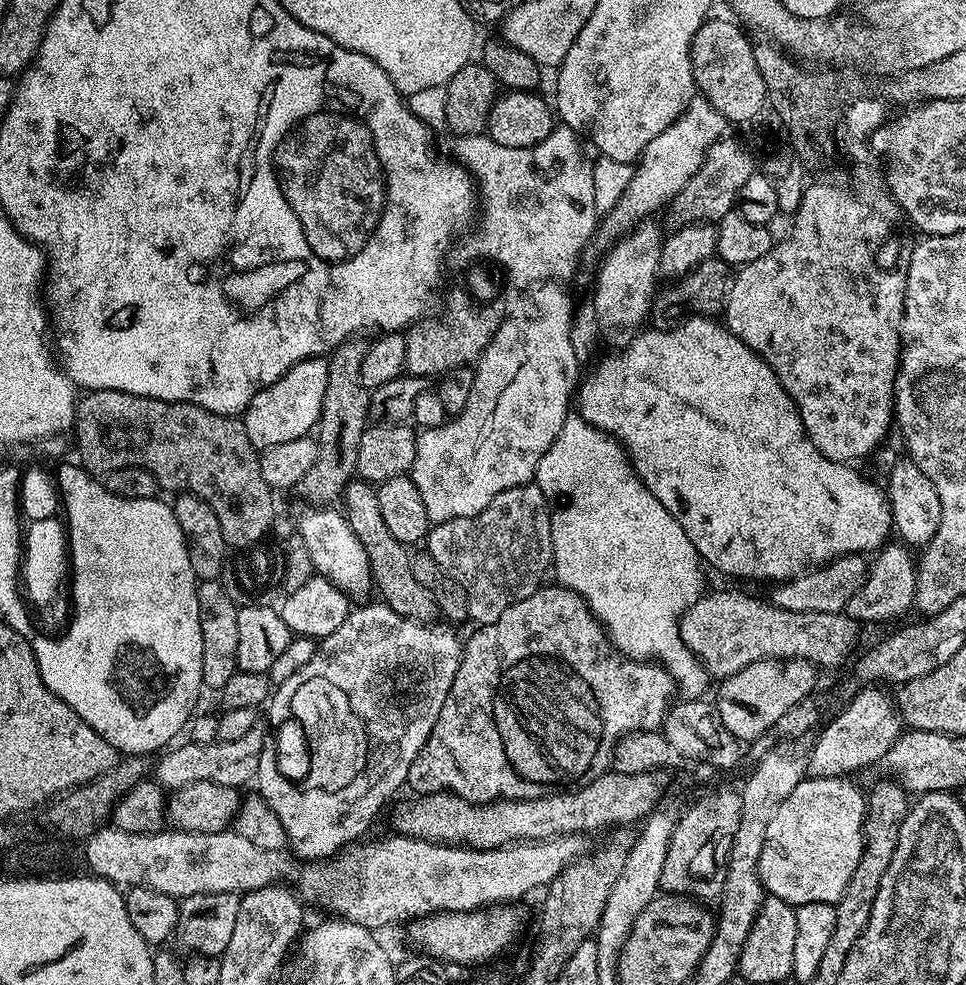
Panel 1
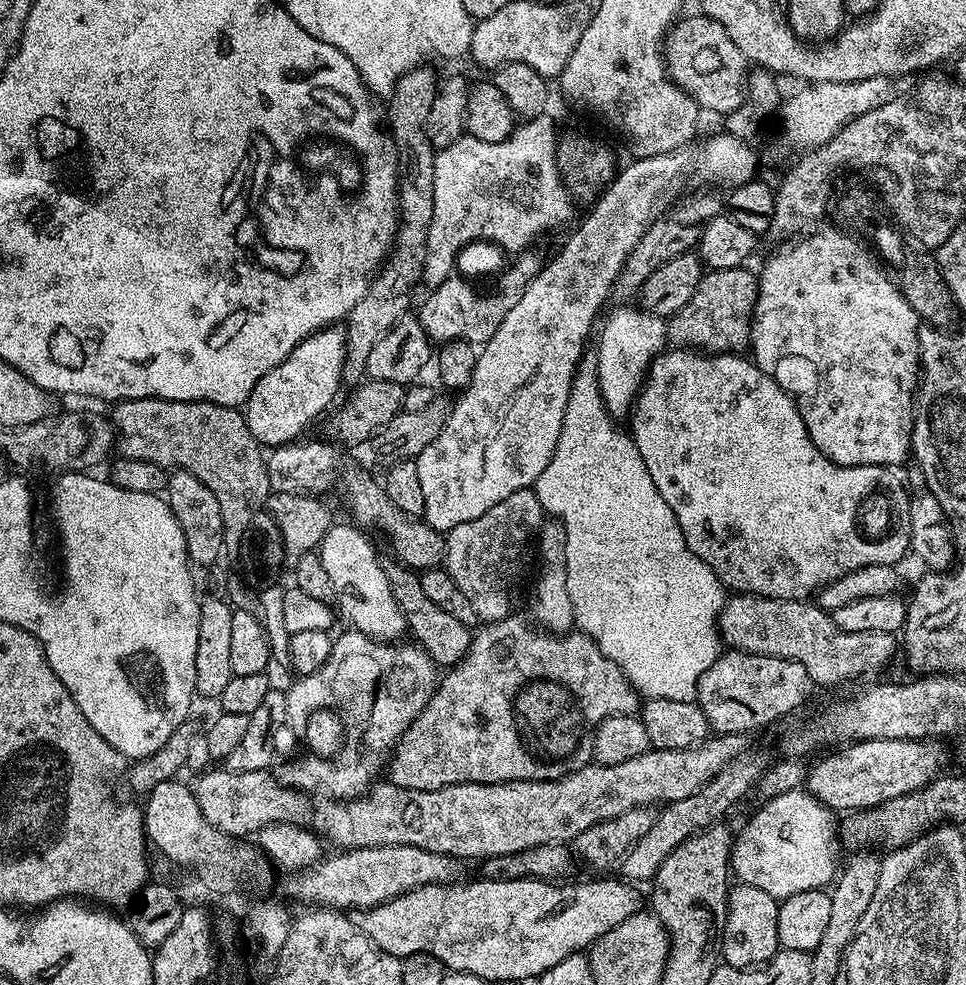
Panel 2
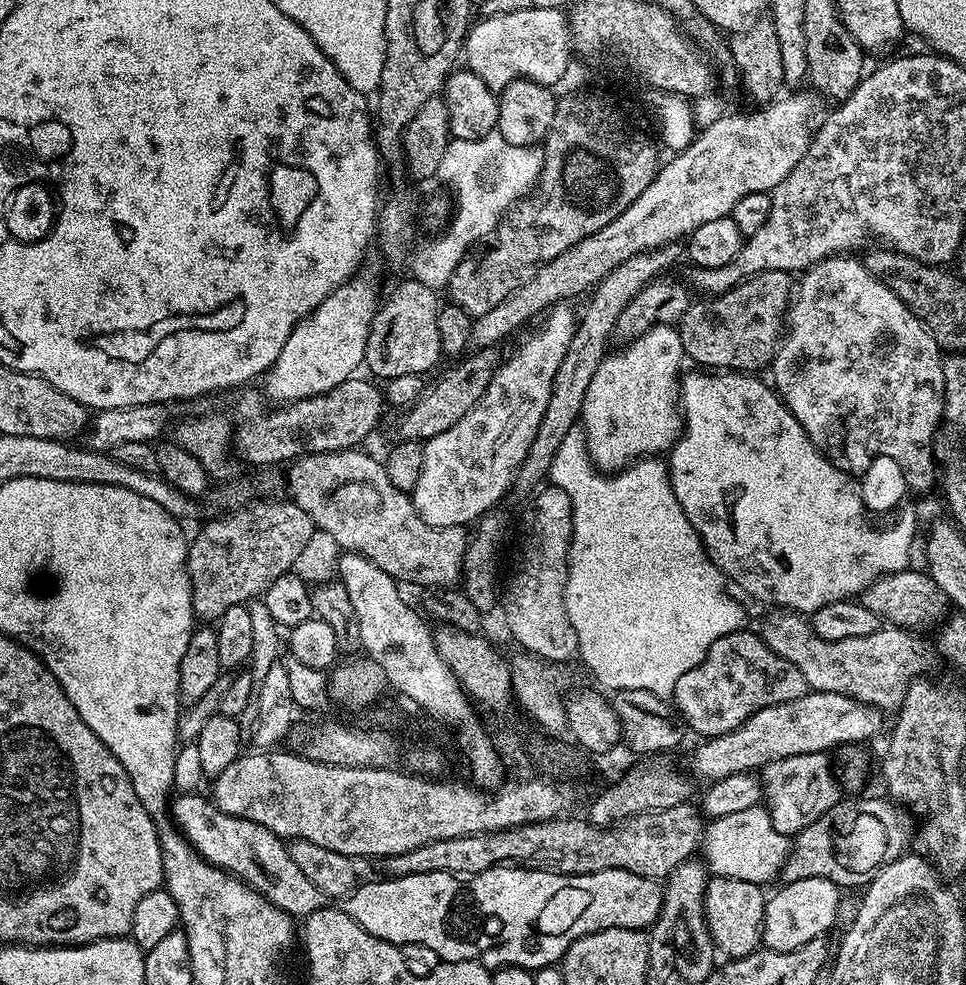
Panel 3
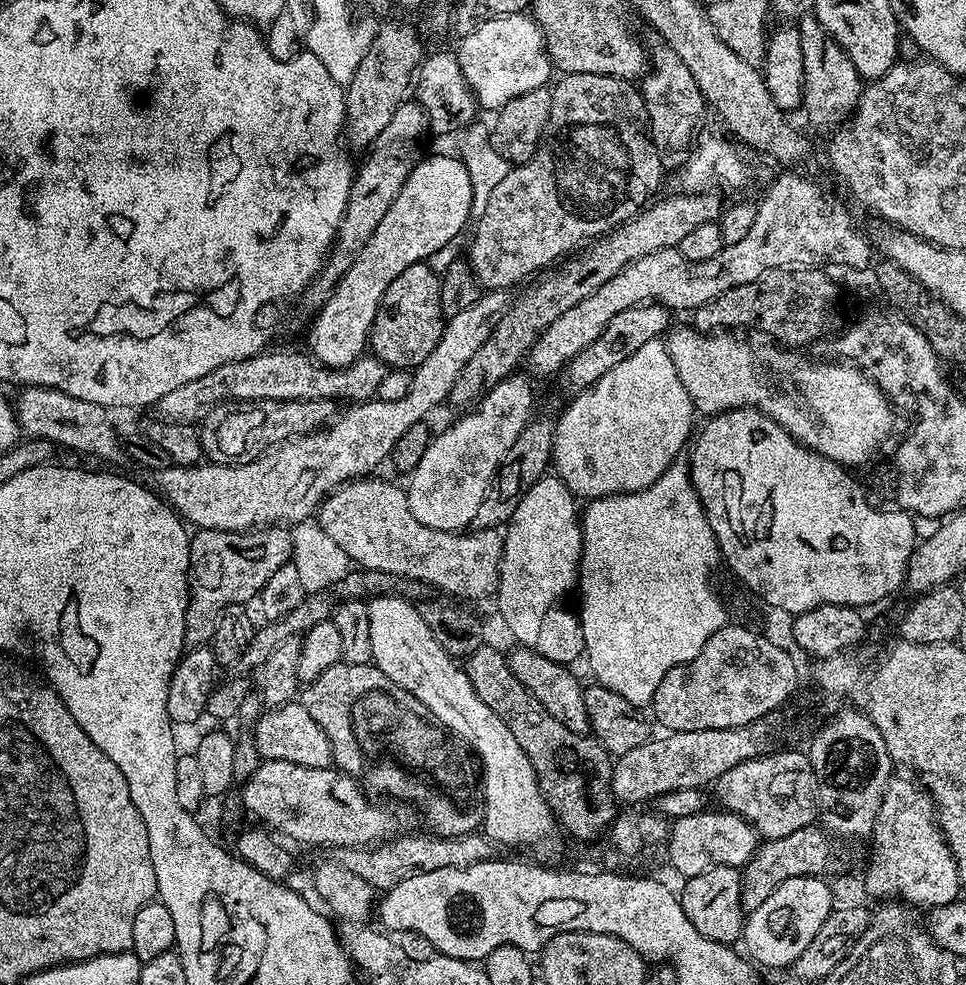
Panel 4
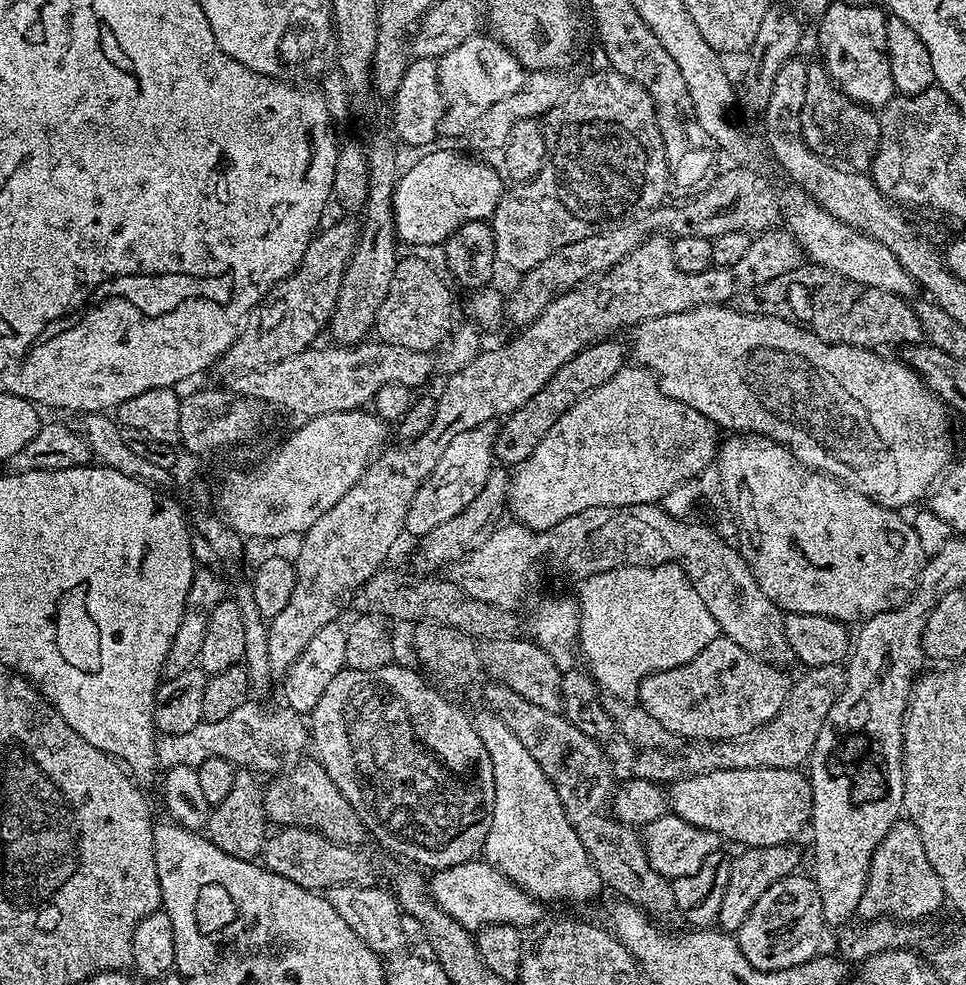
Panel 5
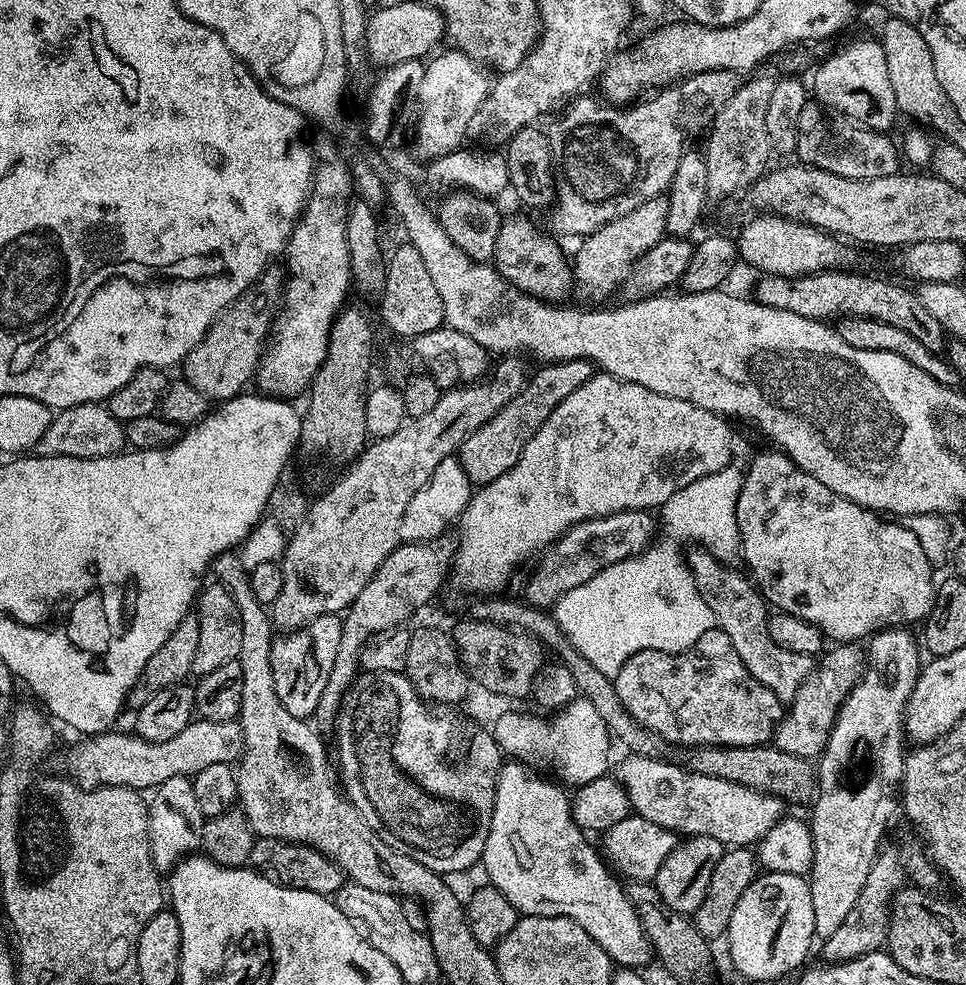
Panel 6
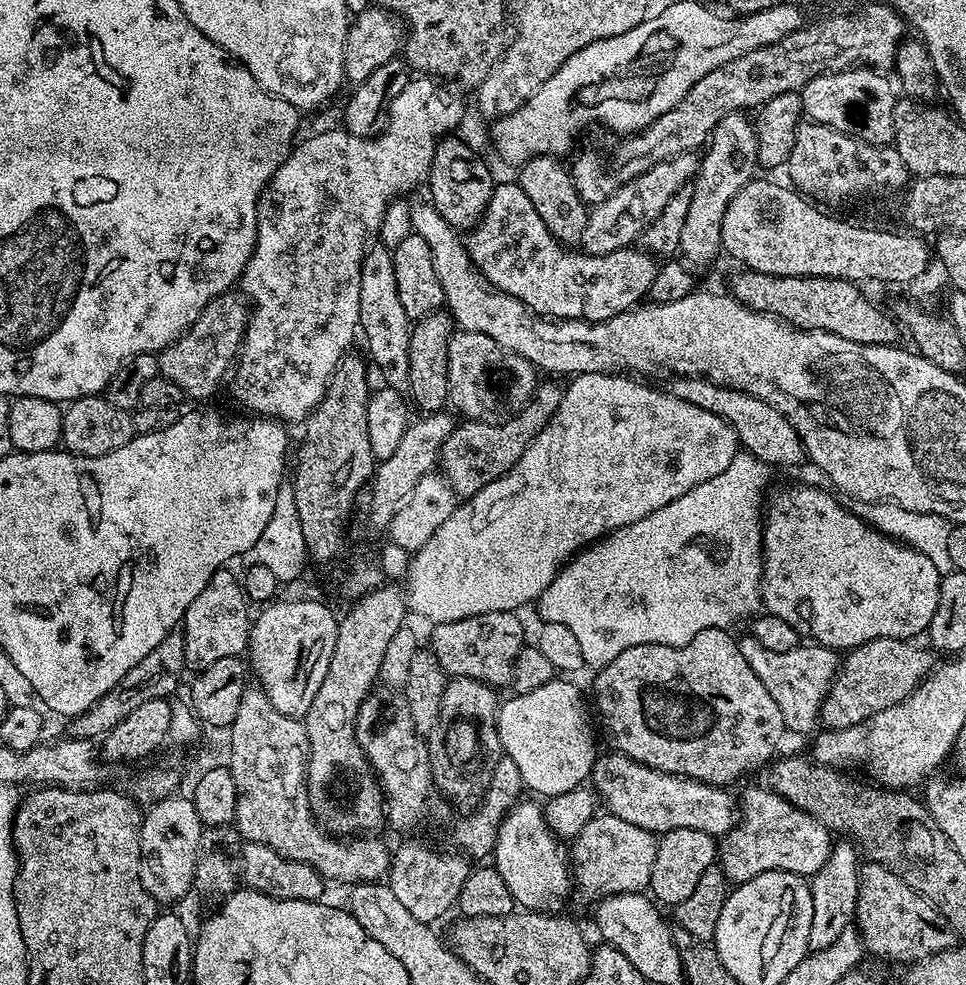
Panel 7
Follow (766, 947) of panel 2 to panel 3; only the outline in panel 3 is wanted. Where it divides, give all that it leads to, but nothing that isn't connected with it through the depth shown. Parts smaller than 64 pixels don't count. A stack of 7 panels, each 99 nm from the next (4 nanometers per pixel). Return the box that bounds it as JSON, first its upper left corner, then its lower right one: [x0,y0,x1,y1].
[704,876,766,960]

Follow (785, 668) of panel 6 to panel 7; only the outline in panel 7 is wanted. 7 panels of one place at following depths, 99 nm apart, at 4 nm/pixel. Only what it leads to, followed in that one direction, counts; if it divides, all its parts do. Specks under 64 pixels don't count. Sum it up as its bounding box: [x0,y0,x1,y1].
[738,634,841,733]

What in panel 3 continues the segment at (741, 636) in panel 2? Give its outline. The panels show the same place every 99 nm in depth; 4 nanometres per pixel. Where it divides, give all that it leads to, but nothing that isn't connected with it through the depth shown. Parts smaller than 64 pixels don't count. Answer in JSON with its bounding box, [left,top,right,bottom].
[762,615,928,713]

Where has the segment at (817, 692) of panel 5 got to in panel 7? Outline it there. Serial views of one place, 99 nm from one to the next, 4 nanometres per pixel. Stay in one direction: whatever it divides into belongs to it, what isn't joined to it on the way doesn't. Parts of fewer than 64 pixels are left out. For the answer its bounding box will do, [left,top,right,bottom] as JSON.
[820,639,935,729]

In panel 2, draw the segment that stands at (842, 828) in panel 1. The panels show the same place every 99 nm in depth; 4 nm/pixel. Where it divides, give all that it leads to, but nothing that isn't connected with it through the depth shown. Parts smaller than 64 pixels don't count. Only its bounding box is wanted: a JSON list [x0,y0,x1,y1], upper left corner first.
[730,790,838,902]

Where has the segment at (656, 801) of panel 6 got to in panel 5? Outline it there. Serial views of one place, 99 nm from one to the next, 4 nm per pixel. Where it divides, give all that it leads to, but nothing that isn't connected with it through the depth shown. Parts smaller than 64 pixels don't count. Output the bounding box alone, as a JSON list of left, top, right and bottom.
[666,768,812,848]

